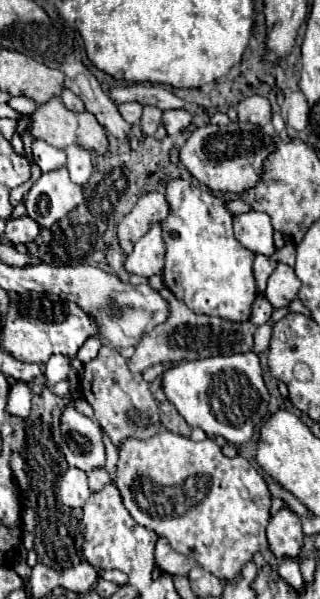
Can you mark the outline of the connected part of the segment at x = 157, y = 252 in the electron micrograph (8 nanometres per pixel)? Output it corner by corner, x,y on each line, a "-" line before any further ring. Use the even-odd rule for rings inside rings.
155,223
147,231
147,235
143,235
135,243
133,253
127,255
125,269
129,273
141,275
141,277
161,275
163,259
165,259
165,245
163,245
163,239
161,239
161,223

